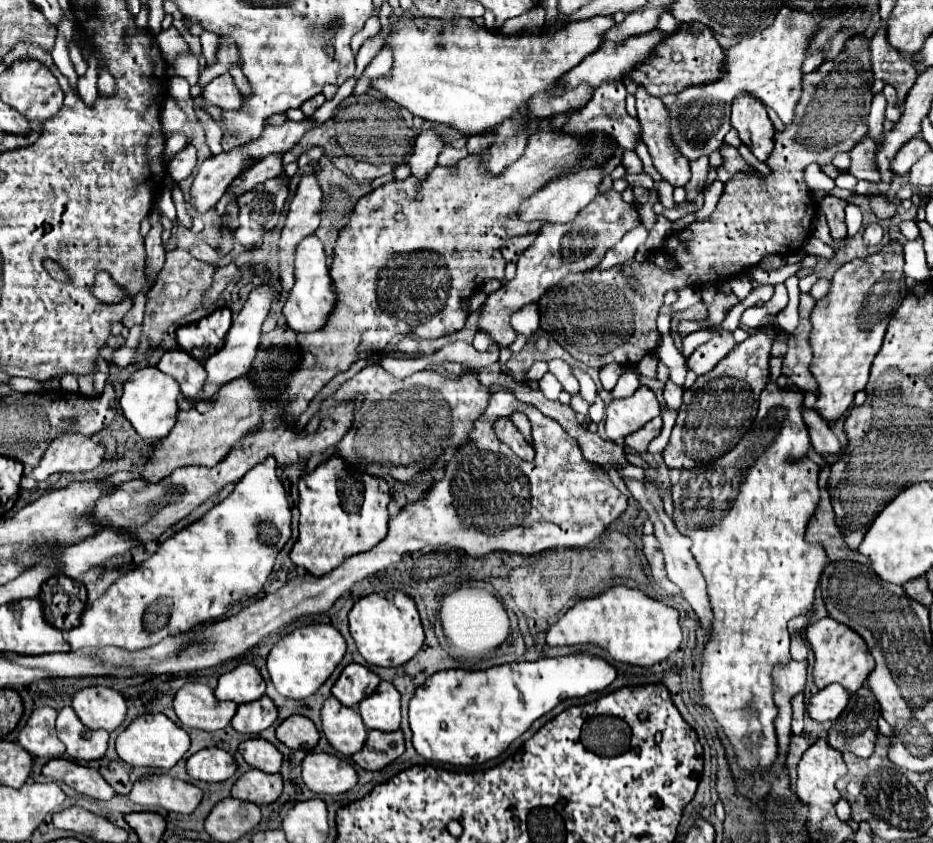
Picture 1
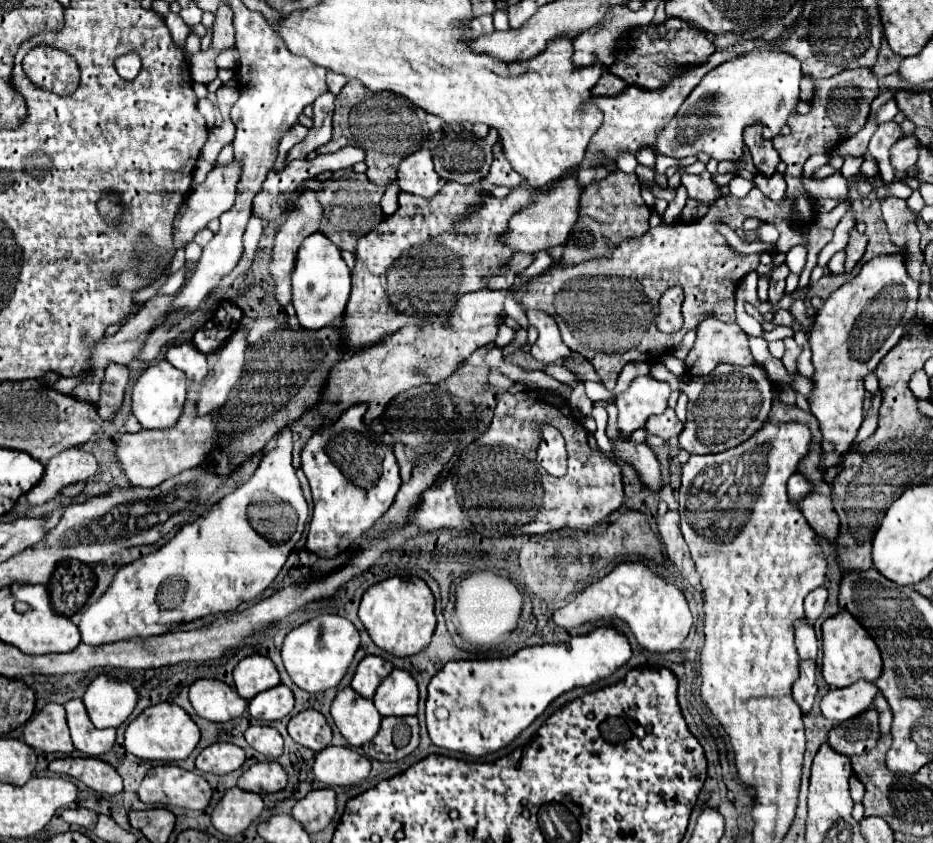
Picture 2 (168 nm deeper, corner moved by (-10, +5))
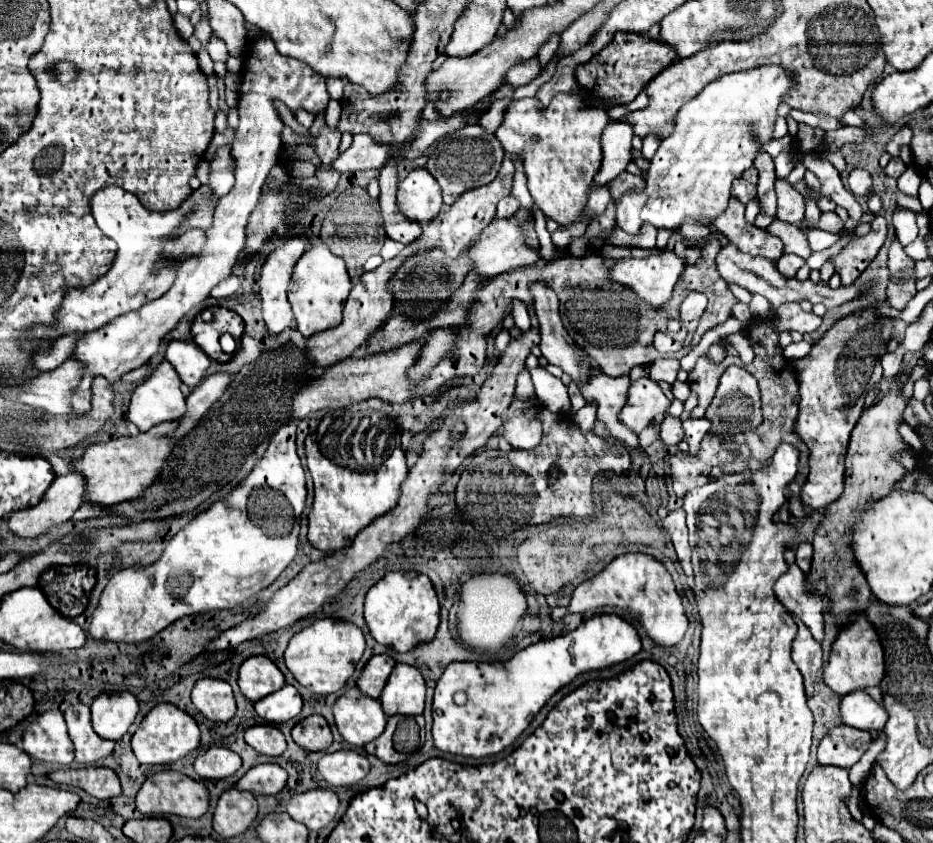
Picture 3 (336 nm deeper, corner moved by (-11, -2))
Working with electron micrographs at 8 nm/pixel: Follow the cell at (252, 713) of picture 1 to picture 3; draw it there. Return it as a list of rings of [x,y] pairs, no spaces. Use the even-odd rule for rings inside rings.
[[[286,685],[280,691],[256,701],[254,709],[258,717],[264,719],[266,723],[278,725],[288,719],[294,719],[302,711],[302,697],[292,685]]]

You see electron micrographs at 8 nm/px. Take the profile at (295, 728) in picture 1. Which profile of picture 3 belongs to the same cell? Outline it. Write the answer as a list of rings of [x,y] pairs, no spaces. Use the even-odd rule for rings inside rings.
[[[310,715],[292,727],[292,739],[306,751],[324,751],[332,745],[332,733],[324,717]]]

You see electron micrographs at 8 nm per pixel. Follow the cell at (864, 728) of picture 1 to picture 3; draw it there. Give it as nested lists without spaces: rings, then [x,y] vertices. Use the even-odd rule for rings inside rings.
[[[848,725],[834,727],[818,745],[818,763],[850,769],[870,747],[872,735]]]

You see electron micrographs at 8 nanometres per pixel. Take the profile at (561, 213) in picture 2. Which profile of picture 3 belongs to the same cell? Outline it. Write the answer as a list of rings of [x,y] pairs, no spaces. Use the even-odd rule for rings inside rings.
[[[518,209],[510,219],[494,219],[478,237],[476,243],[472,245],[472,261],[474,261],[474,271],[478,271],[482,277],[490,279],[506,271],[514,271],[516,267],[524,265],[534,265],[540,261],[540,247],[532,247],[526,243],[524,235],[524,219],[534,217],[528,209]]]

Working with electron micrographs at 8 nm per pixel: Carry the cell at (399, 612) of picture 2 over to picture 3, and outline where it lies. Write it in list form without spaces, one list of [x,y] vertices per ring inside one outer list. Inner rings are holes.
[[[410,571],[388,573],[366,593],[364,621],[380,645],[390,647],[398,653],[408,653],[420,643],[432,641],[440,623],[440,605],[430,579],[426,575]]]

